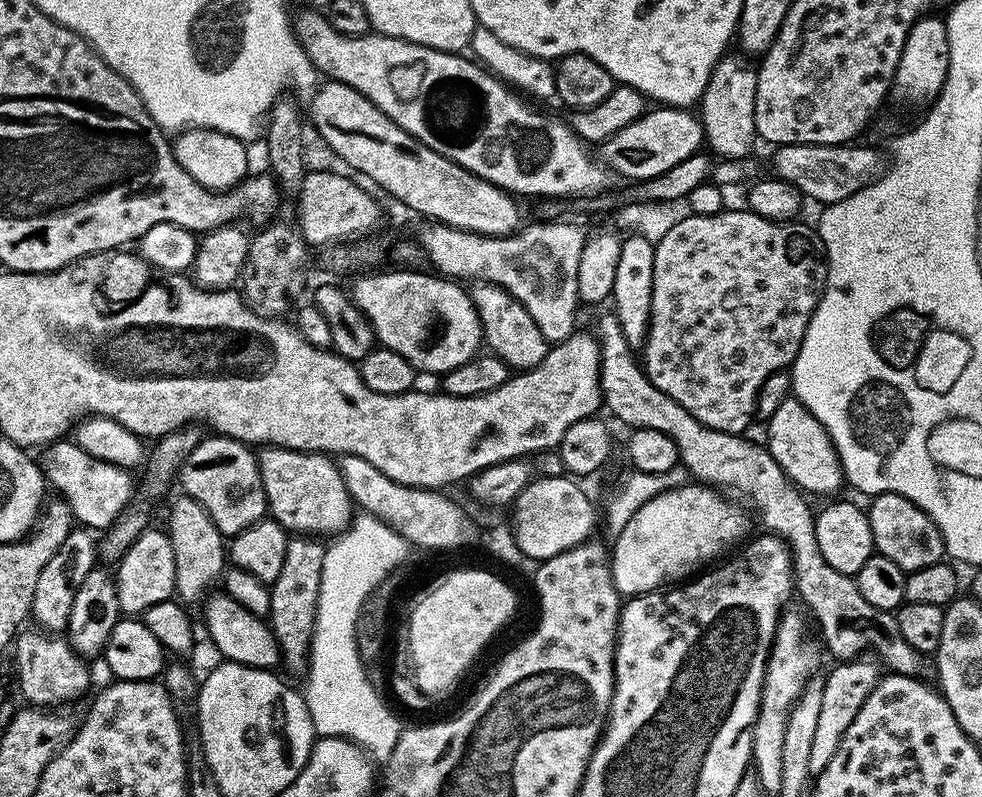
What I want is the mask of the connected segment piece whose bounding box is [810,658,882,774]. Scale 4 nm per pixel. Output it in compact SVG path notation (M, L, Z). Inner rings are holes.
M868 658L846 660L837 663L835 665L837 668L829 676L823 677L822 708L819 711L814 731L814 742L811 743L810 749L811 771L813 773L818 774L822 770L826 770L826 766L830 762L830 758L834 758L850 722L854 722L854 714L858 714L862 702L866 702L866 698L874 690L882 672L875 663L873 664L868 661Z

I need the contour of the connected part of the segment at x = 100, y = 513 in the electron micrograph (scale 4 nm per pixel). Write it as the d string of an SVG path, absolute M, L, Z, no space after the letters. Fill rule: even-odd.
M68 438L53 441L44 451L42 471L47 483L59 491L57 493L68 503L73 517L83 527L101 530L123 517L124 508L134 499L134 476L132 480L133 473L129 469L92 457Z

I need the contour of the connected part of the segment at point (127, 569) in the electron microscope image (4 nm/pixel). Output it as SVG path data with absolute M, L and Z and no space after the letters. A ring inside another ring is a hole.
M155 526L145 528L134 546L124 548L122 554L124 557L121 558L120 565L115 565L114 568L121 613L143 614L150 606L173 599L178 565L167 531L160 529L159 532Z

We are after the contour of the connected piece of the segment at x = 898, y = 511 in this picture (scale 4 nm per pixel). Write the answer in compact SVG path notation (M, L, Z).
M893 492L871 497L867 505L873 549L879 555L890 558L905 574L922 570L922 566L934 566L945 559L944 539L929 516L913 500L907 500Z

